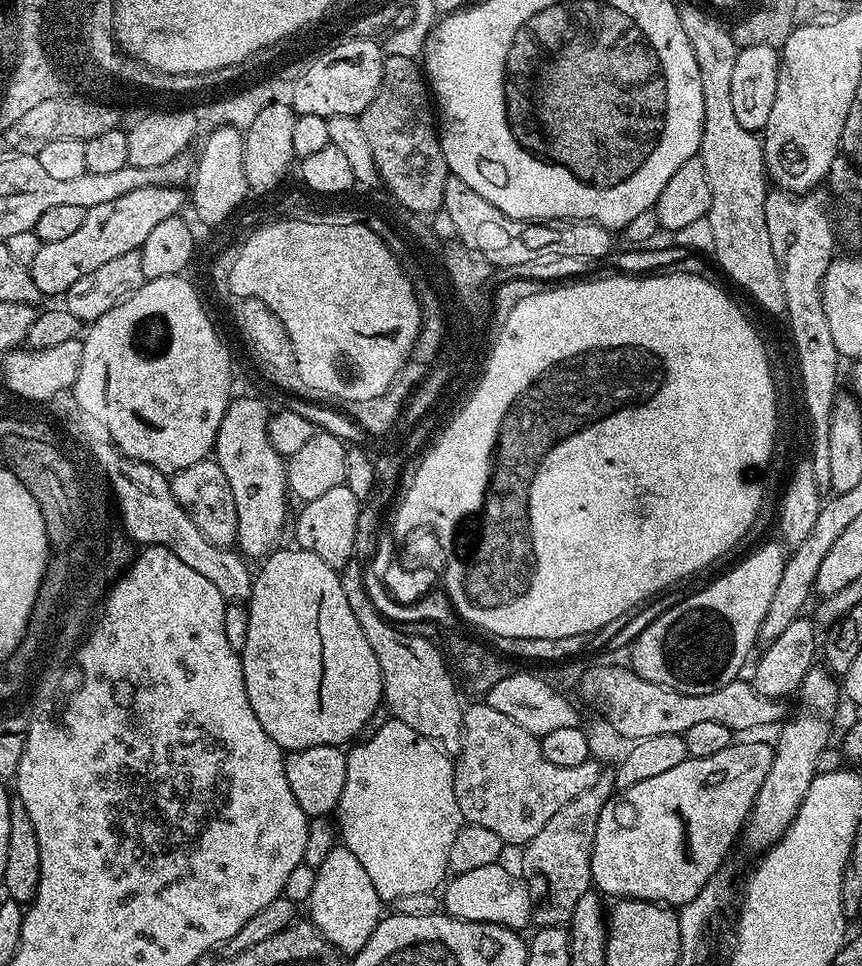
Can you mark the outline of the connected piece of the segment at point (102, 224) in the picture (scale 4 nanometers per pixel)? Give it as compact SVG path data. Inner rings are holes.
M147 184L141 188L130 190L128 194L122 194L122 198L113 198L110 202L101 202L98 206L88 209L86 219L82 221L82 226L70 238L65 238L63 242L50 242L41 244L38 258L30 265L30 271L34 278L34 286L38 286L40 292L45 296L56 296L67 294L70 286L78 282L78 278L86 278L86 274L94 274L98 266L103 266L105 262L111 262L113 258L119 258L121 254L130 254L137 251L150 235L150 230L158 226L158 222L166 222L166 218L181 215L182 207L186 204L186 192L180 186L165 186L162 184Z

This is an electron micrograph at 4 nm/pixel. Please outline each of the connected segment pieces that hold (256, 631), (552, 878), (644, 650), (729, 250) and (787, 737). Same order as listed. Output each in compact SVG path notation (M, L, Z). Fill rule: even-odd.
M289 546L274 553L261 566L260 573L255 573L252 596L246 607L246 646L238 655L246 682L246 698L250 698L250 706L258 722L262 722L262 730L266 730L285 753L310 746L344 746L347 740L355 741L375 714L376 707L381 707L384 683L378 658L374 658L374 650L370 650L362 626L358 626L350 602L346 602L339 571L326 566L318 554Z
M601 771L598 782L590 786L590 790L580 794L574 802L568 802L534 834L534 838L523 845L524 857L520 860L523 879L528 886L532 899L532 924L536 928L559 928L567 925L574 914L574 906L578 906L578 898L586 894L592 887L592 847L594 846L594 830L598 826L598 814L606 806L606 802L614 796L614 776L611 771Z
M764 544L756 548L741 564L736 564L725 576L717 578L713 584L705 586L693 596L677 599L676 605L666 610L650 626L637 631L632 644L630 668L646 682L661 684L682 694L710 694L710 690L722 690L730 681L737 679L752 652L752 647L760 640L759 628L774 597L774 590L782 579L785 545Z
M694 5L680 8L682 30L690 38L698 70L702 74L702 104L704 130L698 153L710 178L710 210L708 221L714 229L714 259L720 268L740 288L752 295L752 300L768 312L783 313L787 306L783 289L783 274L770 244L766 224L766 200L770 195L770 177L764 162L761 137L738 122L730 94L737 47L731 34L712 16Z
M808 712L805 716L796 716L790 720L779 729L780 741L774 744L770 774L766 774L766 782L762 782L762 790L758 790L758 798L752 807L748 836L754 843L763 846L775 844L783 836L784 830L791 826L792 819L804 801L806 790L810 790L810 782L818 774L819 756L830 744L828 724L822 717Z

